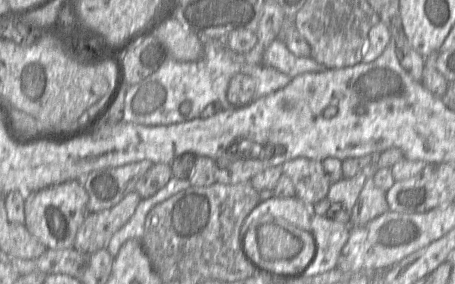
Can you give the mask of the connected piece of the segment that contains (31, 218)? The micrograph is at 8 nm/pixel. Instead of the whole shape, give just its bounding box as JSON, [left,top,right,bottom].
[24,180,89,249]

